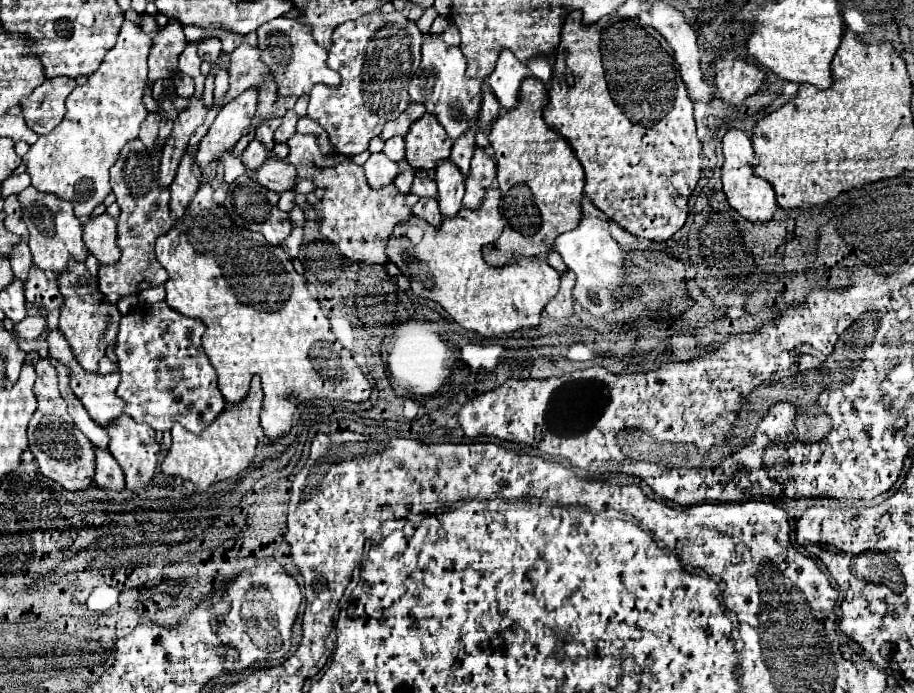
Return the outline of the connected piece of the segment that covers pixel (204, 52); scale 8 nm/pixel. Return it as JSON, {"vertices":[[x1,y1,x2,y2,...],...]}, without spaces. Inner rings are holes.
{"vertices":[[205,38,197,42,197,54,205,62,215,62,222,52,221,40,219,38]]}

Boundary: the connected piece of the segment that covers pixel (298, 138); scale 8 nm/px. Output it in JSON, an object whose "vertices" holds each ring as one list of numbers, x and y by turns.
{"vertices":[[295,132,287,140,287,146,289,146,287,162,295,166,297,178,311,180,317,188,323,190,319,212,323,240,337,244,341,254,353,262,383,264,387,260,385,242,393,232,393,226,409,220,411,216,411,208,405,204,405,194,399,192,395,184,389,184,381,190,373,190,367,184,363,166,357,166,351,156,339,152,323,154,319,138,315,134]]}

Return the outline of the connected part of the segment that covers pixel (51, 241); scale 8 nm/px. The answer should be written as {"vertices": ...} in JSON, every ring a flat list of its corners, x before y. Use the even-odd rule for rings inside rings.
{"vertices":[[33,186,19,192,17,198,21,204,21,218,29,228,29,248,37,268,59,274,67,268,69,258,85,260,87,248,81,238,81,222,73,214,73,204,69,204,69,200,61,200,59,196,39,192]]}

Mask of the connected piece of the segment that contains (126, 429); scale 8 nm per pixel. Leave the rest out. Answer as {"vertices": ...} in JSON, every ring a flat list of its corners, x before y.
{"vertices":[[123,414,121,420,109,424,105,432,109,436,109,452,125,472,127,488,147,486,157,468,159,444,155,440,155,430]]}

